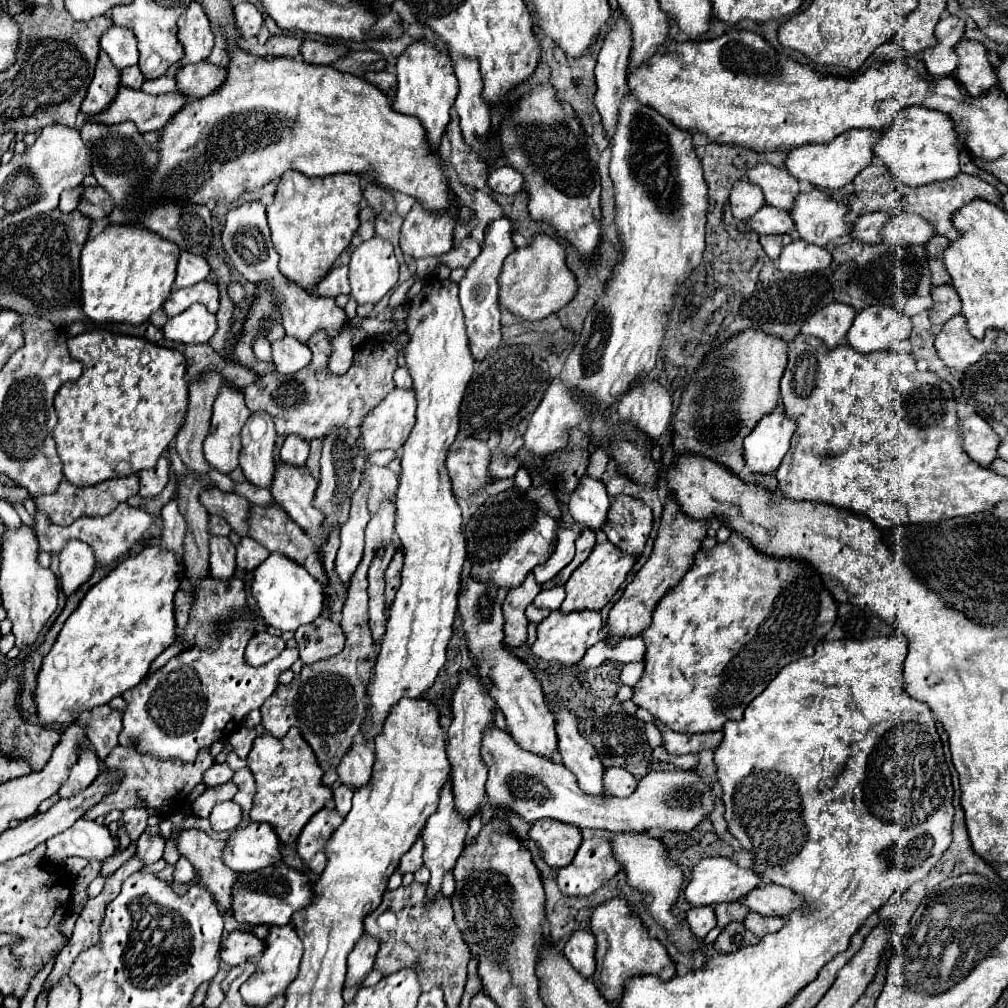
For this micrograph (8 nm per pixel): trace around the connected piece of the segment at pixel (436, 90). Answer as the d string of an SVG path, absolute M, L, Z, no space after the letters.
M418 41L418 43L410 45L398 57L396 77L398 77L398 91L396 91L392 109L396 113L406 113L406 115L420 119L420 123L426 131L428 145L432 151L436 151L440 145L440 137L444 135L444 129L450 121L450 107L454 105L454 99L458 93L458 81L456 81L448 53L440 53L428 41Z

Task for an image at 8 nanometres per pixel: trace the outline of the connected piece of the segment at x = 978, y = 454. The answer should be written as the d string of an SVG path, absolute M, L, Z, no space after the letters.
M968 415L958 419L958 429L962 435L962 447L964 451L980 465L988 465L992 459L996 459L996 447L998 447L998 435L992 431L992 427L978 415Z

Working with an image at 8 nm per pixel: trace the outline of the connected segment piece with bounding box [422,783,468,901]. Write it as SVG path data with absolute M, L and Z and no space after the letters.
M446 783L440 789L440 805L436 809L436 813L430 817L430 821L426 823L424 831L422 831L422 839L424 839L424 867L430 869L432 877L428 881L428 901L438 895L442 891L442 879L454 871L456 859L460 857L462 849L464 849L464 837L468 831L468 823L456 813L454 809L454 795L450 791L450 783Z

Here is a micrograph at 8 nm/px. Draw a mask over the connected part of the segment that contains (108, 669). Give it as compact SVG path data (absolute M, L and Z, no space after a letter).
M148 545L142 553L124 559L84 595L84 601L80 601L74 613L66 619L52 649L44 655L36 677L34 703L36 719L42 727L64 729L76 721L78 713L110 703L110 699L120 697L146 677L150 663L176 639L174 593L178 589L178 571L182 569L174 553L166 553L158 545Z

